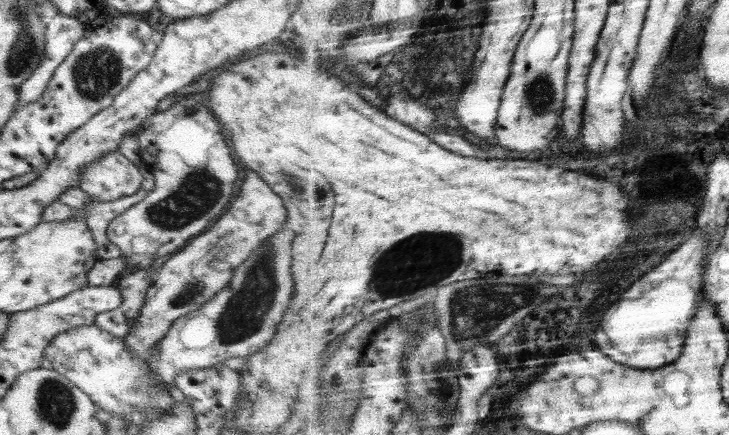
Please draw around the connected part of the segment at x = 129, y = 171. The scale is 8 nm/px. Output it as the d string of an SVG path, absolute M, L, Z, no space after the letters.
M116 150L116 152L104 154L102 158L94 160L94 162L88 164L86 168L82 168L78 188L88 193L94 201L110 201L136 194L136 192L142 188L142 180L145 178L143 168L132 163L132 161L126 158L119 150Z

